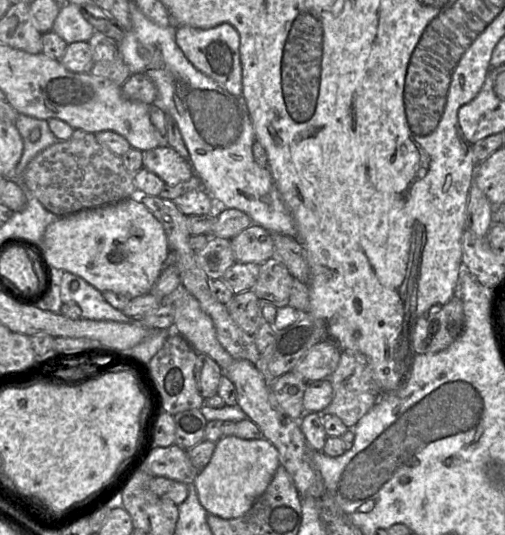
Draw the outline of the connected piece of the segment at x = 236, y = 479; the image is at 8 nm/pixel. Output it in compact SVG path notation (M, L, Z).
M223 436L216 442L210 462L194 481L199 502L208 514L223 519L239 518L245 515L265 492L279 466L278 450L267 439Z

